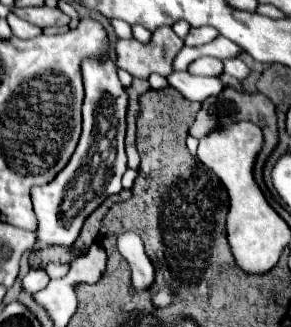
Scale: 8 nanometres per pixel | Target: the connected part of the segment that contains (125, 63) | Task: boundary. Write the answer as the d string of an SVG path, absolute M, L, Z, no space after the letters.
M171 27L169 29L157 29L149 43L139 43L137 39L119 39L119 43L117 43L117 65L121 69L129 71L133 77L147 79L151 73L159 73L159 75L167 77L171 73L171 61L181 47L183 47L183 39L179 39Z

